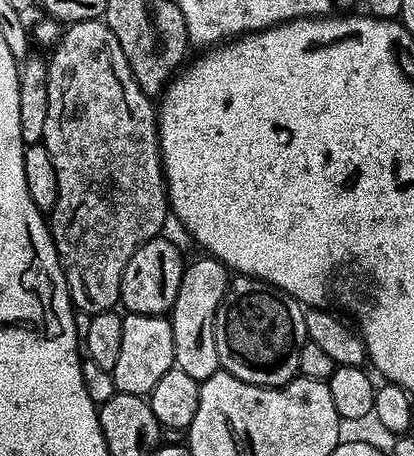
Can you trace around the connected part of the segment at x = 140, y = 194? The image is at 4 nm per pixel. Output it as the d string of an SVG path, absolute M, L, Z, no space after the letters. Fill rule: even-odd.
M104 20L76 21L62 32L60 41L52 50L53 58L48 58L49 86L47 87L47 123L43 126L41 141L51 155L51 163L55 163L55 179L59 179L59 195L55 199L55 207L47 217L49 233L53 236L53 245L57 249L57 258L61 261L61 270L65 273L65 282L69 288L69 299L74 310L85 312L85 315L102 313L113 309L121 300L121 280L123 271L135 255L135 251L143 243L158 236L165 225L165 216L170 216L169 196L165 194L165 172L161 170L161 148L157 138L157 110L154 102L139 89L135 76L128 66L127 57L112 31Z

